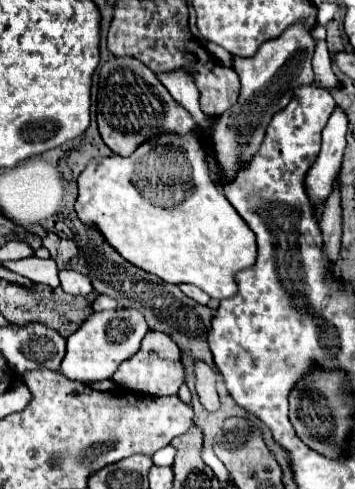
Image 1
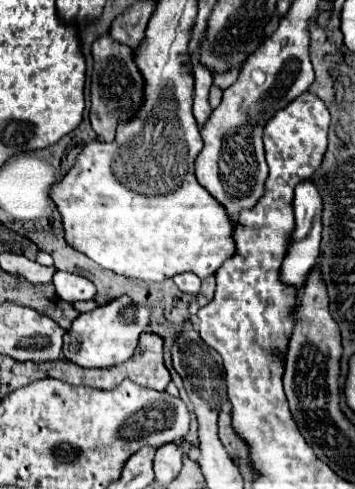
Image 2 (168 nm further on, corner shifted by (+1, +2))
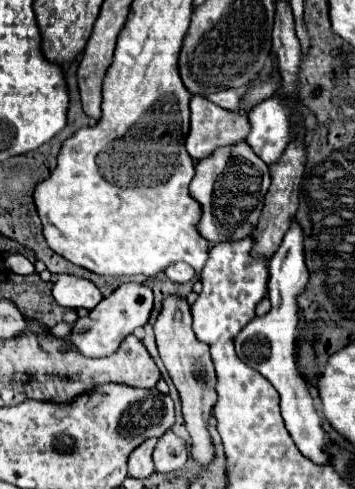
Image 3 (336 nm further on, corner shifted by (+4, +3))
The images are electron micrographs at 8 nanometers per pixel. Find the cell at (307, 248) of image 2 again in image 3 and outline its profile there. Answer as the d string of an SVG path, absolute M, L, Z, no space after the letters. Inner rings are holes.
M292 222L292 228L284 236L284 244L280 244L280 252L276 252L276 256L272 256L268 268L270 268L268 294L270 294L272 308L268 314L264 314L258 320L248 322L240 330L240 334L236 336L236 344L234 344L236 354L242 362L246 362L250 368L254 368L264 378L268 378L272 382L272 386L278 390L284 426L290 432L298 450L310 462L314 462L318 466L326 466L326 464L330 464L330 452L326 450L324 428L322 428L320 416L314 408L310 388L304 382L304 378L300 376L300 372L296 368L296 358L294 358L294 332L296 332L296 324L298 324L296 298L308 282L308 270L304 264L302 232L296 222Z

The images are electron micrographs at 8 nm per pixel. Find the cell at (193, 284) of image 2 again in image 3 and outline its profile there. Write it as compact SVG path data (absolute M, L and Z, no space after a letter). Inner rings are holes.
M184 262L168 264L168 268L164 268L164 272L172 282L188 282L188 280L192 280L196 276L194 268L190 264L184 264Z

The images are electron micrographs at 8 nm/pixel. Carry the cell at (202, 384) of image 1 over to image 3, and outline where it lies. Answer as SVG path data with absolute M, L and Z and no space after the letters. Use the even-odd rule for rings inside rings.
M180 296L164 298L160 316L154 324L154 332L156 332L156 344L158 344L160 358L168 370L174 386L180 392L182 414L186 420L186 428L192 436L192 458L198 466L206 466L214 458L214 450L212 450L212 442L210 442L210 434L208 434L206 426L212 416L210 414L212 404L216 402L216 390L214 390L216 374L212 372L212 358L208 356L208 346L200 344L200 340L196 340L196 336L192 332L192 314L190 314L190 304L186 302L186 298L180 298Z

